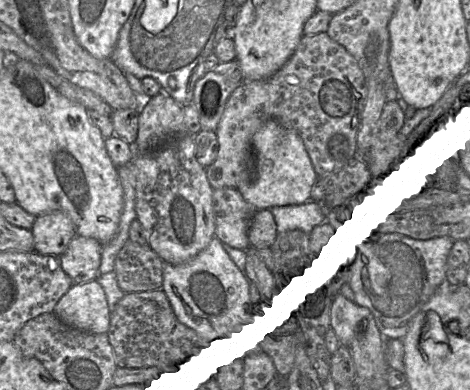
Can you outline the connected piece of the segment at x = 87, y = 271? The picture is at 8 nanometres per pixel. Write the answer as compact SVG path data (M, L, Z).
M76 235L59 256L63 271L74 284L96 280L100 275L103 245L96 239Z

